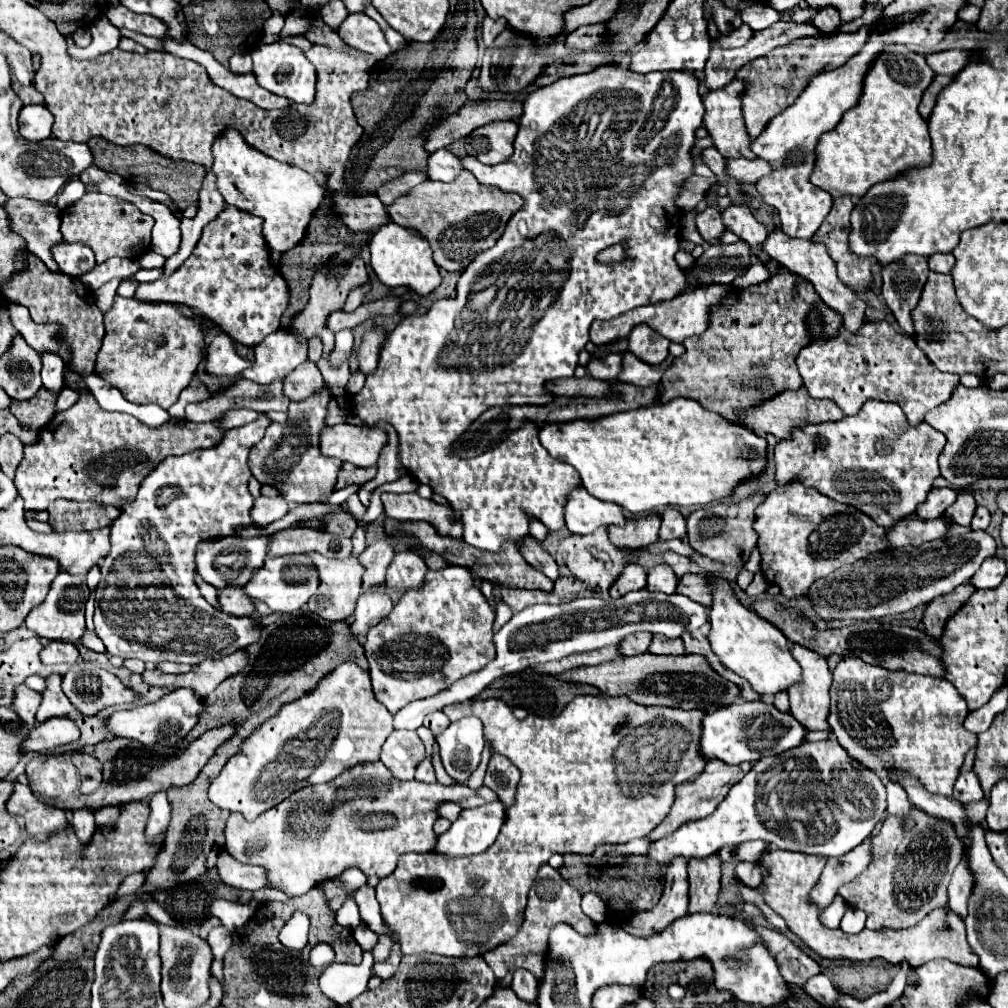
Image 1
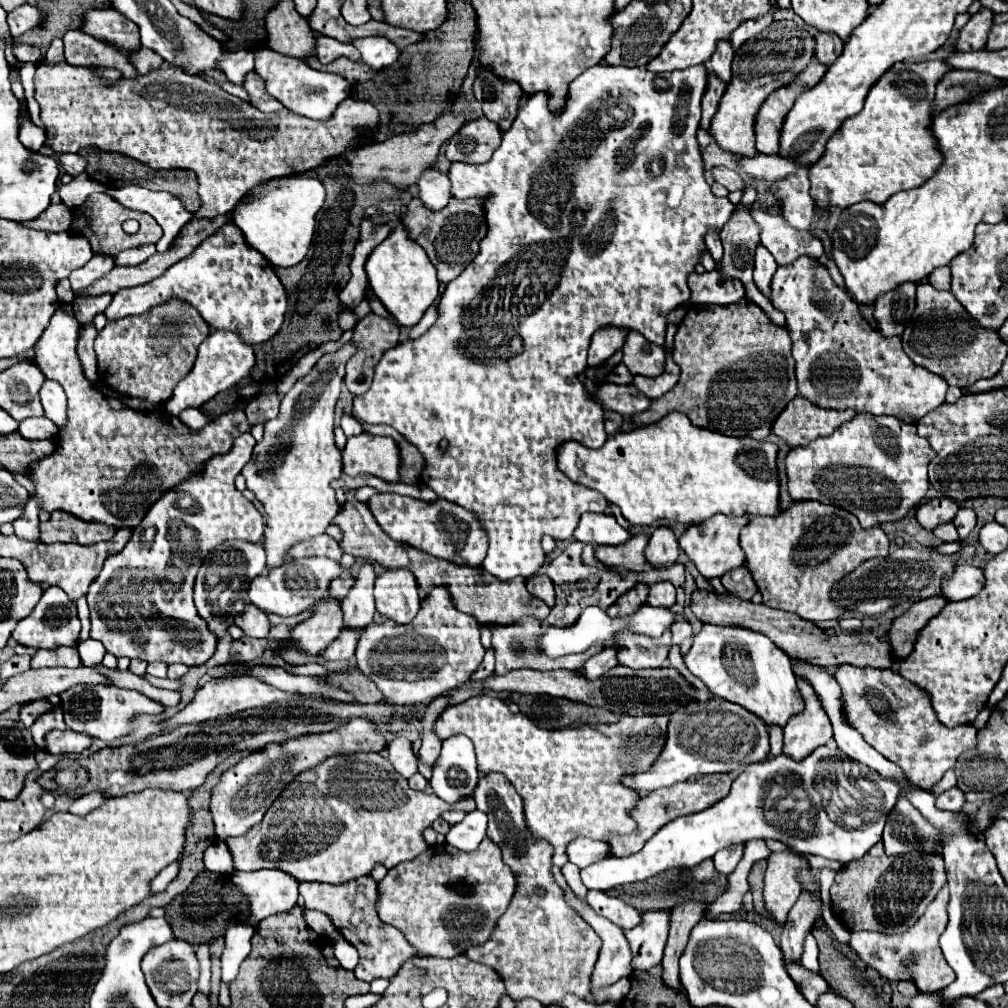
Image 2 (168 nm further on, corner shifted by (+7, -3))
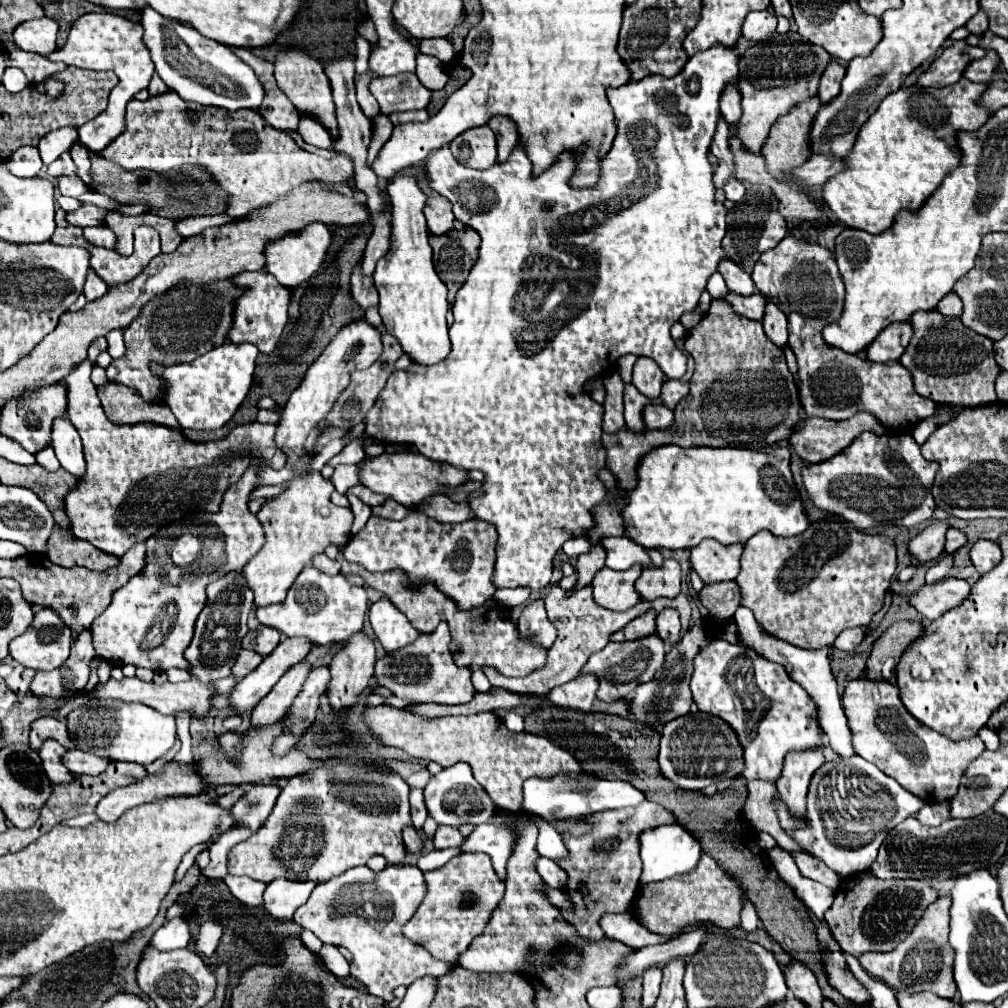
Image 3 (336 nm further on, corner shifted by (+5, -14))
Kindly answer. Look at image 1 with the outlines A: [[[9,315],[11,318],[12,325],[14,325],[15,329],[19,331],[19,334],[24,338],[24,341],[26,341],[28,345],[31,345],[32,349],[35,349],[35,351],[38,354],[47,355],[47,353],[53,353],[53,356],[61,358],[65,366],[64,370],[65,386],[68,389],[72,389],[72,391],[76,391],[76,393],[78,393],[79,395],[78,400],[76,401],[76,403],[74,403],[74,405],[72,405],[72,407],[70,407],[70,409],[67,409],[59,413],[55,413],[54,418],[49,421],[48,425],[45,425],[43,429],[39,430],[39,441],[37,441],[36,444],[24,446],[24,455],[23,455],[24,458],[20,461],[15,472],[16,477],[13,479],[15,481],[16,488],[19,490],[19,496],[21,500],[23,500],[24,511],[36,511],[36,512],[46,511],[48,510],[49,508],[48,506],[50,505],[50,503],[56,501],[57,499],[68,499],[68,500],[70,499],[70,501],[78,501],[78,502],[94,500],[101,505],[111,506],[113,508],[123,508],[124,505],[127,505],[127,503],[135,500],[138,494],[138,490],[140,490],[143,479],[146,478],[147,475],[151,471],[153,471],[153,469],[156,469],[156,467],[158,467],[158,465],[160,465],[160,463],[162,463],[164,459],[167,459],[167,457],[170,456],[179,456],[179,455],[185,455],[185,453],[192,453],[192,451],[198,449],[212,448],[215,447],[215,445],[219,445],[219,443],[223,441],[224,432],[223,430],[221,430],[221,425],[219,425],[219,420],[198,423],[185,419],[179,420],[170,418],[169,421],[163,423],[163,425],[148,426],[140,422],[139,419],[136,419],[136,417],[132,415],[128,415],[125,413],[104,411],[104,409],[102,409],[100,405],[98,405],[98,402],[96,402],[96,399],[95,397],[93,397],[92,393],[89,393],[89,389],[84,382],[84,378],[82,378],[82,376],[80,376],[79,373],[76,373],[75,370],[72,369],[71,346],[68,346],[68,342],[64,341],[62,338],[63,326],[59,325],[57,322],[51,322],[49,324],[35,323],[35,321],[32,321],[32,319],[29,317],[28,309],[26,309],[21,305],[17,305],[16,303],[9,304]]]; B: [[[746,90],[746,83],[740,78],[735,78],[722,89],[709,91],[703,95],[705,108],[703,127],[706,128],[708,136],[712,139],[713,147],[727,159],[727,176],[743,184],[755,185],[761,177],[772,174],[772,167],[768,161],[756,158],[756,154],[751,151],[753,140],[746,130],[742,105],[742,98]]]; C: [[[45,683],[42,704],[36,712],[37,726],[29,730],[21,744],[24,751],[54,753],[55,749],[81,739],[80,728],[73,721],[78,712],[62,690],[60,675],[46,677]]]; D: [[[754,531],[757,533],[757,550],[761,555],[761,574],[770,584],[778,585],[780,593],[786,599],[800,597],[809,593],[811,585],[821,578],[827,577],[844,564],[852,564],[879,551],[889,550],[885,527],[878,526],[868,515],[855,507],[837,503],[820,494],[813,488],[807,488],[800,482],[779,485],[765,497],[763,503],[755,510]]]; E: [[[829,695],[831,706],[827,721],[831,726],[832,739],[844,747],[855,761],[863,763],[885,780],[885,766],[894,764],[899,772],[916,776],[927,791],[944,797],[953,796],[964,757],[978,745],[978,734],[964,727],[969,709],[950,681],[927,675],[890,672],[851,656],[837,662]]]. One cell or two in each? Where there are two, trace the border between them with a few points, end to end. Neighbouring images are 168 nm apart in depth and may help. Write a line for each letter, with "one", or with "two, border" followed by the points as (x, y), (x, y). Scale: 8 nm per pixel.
A: one
B: two, border (755, 158), (738, 156), (727, 160)
C: two, border (72, 718), (55, 716), (43, 723), (37, 724)
D: one
E: one

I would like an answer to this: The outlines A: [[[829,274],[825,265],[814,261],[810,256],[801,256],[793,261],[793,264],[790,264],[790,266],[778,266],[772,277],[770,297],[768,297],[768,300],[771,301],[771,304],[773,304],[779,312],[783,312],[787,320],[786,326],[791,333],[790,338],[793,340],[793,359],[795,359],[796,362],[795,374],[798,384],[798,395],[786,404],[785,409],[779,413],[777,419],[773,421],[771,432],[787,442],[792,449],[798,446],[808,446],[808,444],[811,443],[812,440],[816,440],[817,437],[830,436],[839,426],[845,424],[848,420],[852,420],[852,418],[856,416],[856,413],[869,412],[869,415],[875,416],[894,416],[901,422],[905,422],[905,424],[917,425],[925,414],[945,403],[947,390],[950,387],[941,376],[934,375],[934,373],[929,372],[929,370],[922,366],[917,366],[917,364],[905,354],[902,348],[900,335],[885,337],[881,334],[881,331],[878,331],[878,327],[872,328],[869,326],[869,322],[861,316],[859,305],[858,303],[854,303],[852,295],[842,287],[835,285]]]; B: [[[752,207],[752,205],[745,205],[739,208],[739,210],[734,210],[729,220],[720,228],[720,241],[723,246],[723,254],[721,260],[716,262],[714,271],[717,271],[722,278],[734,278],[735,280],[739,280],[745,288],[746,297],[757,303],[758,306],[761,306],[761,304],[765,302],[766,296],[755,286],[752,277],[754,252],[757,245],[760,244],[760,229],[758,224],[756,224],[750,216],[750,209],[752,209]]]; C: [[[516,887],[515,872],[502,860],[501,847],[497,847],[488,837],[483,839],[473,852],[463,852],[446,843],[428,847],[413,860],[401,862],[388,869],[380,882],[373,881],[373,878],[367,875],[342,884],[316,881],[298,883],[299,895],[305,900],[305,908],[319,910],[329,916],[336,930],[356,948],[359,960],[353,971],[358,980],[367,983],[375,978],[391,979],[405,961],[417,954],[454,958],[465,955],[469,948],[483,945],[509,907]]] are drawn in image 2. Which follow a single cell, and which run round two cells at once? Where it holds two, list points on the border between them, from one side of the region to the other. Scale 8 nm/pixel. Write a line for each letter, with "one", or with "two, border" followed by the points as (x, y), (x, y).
A: two, border (798, 395), (804, 396), (818, 407), (837, 410), (851, 408), (856, 412)
B: one
C: two, border (378, 882), (375, 899), (375, 908), (378, 916), (386, 924), (396, 927), (417, 953)

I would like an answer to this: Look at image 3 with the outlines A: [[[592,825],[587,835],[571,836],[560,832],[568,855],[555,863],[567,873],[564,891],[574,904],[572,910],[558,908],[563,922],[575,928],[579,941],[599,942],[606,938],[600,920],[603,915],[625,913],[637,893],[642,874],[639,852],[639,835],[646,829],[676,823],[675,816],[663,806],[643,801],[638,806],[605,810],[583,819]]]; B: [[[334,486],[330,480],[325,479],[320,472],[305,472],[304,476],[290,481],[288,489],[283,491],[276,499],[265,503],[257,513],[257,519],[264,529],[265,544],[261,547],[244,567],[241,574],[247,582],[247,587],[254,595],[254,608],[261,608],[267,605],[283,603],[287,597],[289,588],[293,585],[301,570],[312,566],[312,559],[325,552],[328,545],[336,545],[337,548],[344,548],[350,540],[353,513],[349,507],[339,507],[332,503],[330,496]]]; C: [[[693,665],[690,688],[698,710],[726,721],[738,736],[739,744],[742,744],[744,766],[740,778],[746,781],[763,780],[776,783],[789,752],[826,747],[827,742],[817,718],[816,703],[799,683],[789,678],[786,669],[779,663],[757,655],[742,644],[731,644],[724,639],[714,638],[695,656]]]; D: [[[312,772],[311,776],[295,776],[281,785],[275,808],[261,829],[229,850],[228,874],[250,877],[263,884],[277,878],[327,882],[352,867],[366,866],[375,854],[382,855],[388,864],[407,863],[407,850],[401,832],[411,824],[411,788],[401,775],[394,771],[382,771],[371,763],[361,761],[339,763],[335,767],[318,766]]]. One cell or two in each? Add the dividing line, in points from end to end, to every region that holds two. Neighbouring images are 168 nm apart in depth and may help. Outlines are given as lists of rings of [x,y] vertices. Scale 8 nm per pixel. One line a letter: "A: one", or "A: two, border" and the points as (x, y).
A: one
B: one
C: one
D: one

